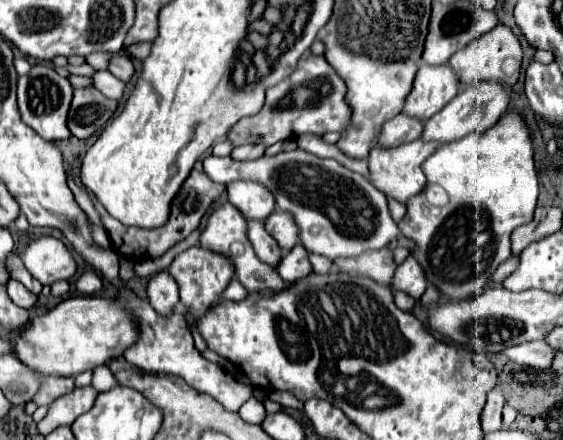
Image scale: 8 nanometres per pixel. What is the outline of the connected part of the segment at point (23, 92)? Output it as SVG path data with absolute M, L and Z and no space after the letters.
M37 64L31 68L27 76L19 78L17 84L17 102L21 110L21 118L27 126L31 126L41 138L49 142L65 140L71 136L67 128L67 114L73 98L73 86L67 78L61 78L53 66L49 64Z

